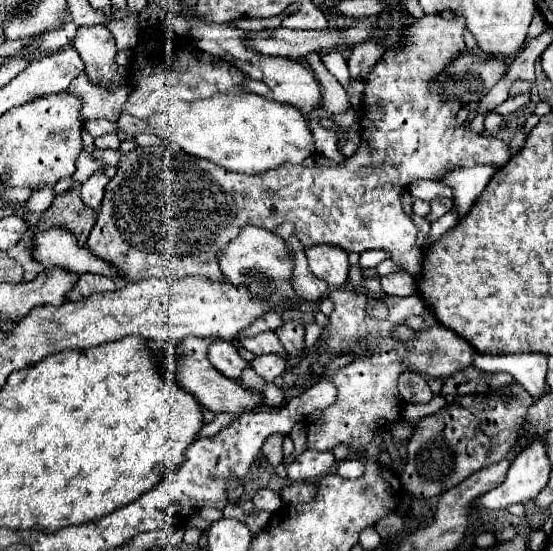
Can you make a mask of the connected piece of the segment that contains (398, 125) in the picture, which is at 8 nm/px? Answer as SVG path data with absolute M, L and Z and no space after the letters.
M424 16L420 20L416 20L412 26L408 26L400 38L400 42L396 42L394 46L390 46L384 56L374 64L372 72L364 78L364 100L360 104L360 144L358 144L358 150L346 158L344 162L334 162L334 160L328 160L326 156L322 154L314 154L310 158L306 158L302 164L298 166L292 166L292 164L286 164L278 170L270 170L266 174L232 174L228 170L220 170L220 166L212 164L212 162L204 162L202 158L192 158L190 154L184 154L178 146L172 146L172 142L162 142L160 146L136 146L132 152L124 154L120 164L118 164L118 172L116 176L108 182L106 186L106 194L104 194L104 200L102 200L102 206L100 206L100 212L98 212L98 220L92 228L90 234L106 234L106 262L110 262L112 266L116 266L116 270L120 270L120 276L126 280L126 282L138 282L138 280L144 280L144 278L168 278L168 280L182 280L182 278L188 278L188 276L202 276L202 278L208 278L208 280L218 280L218 282L228 282L220 270L220 264L216 262L216 254L220 254L220 250L224 250L224 246L228 246L228 242L232 242L232 238L236 238L236 234L240 234L240 226L246 226L246 224L252 224L252 226L258 226L258 228L264 228L264 230L276 230L280 224L284 222L290 222L294 224L294 236L298 238L298 242L304 246L304 248L310 248L310 246L316 246L316 244L328 244L328 246L336 246L344 252L364 252L364 250L386 250L390 252L390 256L402 264L404 270L408 270L414 278L420 274L422 270L422 250L416 246L416 224L412 222L410 216L404 214L402 210L402 194L418 180L442 180L444 174L448 174L448 170L454 170L454 168L464 168L464 166L478 166L478 164L492 164L492 166L504 166L508 160L510 160L510 150L508 150L508 144L500 138L486 138L482 134L476 134L470 130L470 122L462 122L458 124L456 116L458 116L458 110L462 108L460 102L452 100L452 98L444 98L444 94L440 94L440 90L432 90L430 88L430 82L438 78L440 70L444 70L444 66L448 66L448 62L452 62L452 58L458 58L466 46L464 46L464 38L462 38L462 30L464 30L464 18L462 16L456 16L454 20L446 20L442 16Z

